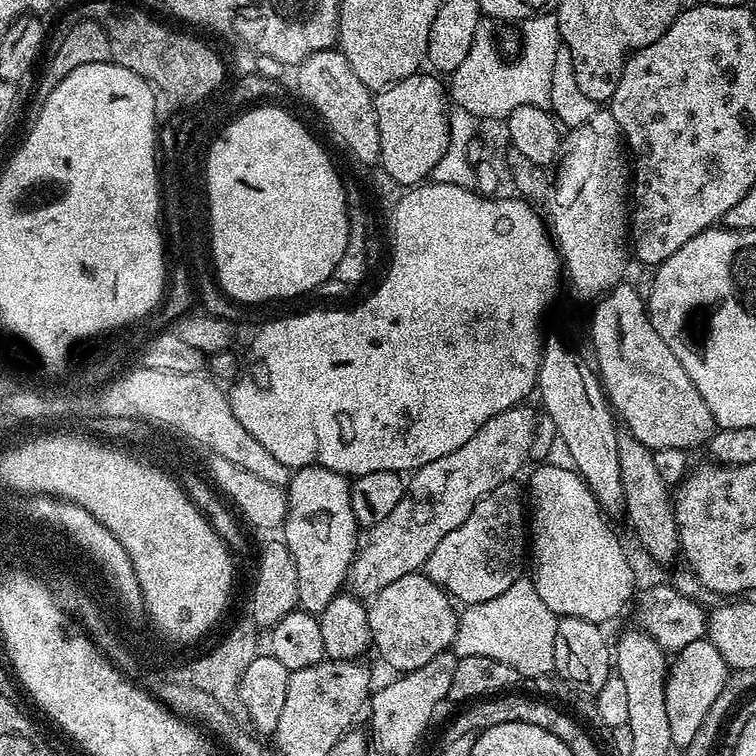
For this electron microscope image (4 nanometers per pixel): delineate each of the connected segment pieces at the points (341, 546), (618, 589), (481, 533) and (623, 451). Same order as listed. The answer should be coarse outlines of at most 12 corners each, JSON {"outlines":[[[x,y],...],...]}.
{"outlines":[[[295,469],[282,541],[299,607],[341,595],[358,551],[349,477]],[[535,465],[530,579],[556,617],[607,625],[632,564],[579,472]],[[499,484],[423,571],[461,605],[526,568],[526,496]],[[618,440],[624,514],[658,564],[680,554],[653,449]]]}

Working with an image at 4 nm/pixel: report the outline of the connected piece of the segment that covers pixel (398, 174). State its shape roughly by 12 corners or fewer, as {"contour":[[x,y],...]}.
{"contour":[[421,70],[374,100],[379,167],[425,183],[448,144],[450,100]]}

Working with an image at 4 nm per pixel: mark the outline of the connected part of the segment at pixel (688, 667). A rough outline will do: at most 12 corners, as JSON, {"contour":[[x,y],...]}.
{"contour":[[690,642],[666,682],[670,738],[683,750],[729,680],[724,655]]}

